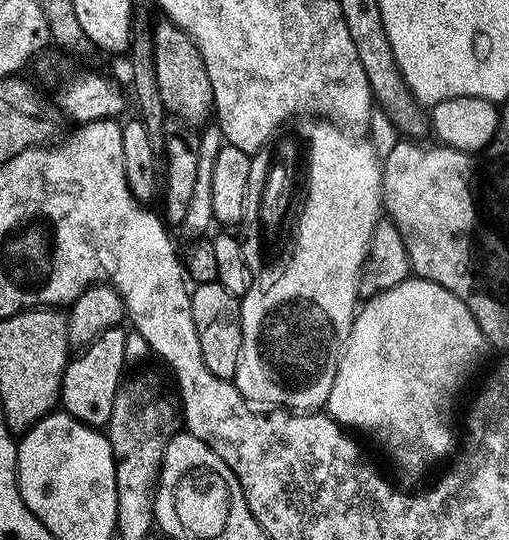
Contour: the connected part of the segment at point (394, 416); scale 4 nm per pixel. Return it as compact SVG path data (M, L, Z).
M417 278L405 280L404 283L400 286L396 286L392 290L380 292L377 296L369 297L369 299L359 307L354 317L354 325L350 331L350 338L344 345L342 361L338 364L336 378L332 382L332 390L326 399L324 411L326 415L337 420L338 423L347 430L359 428L362 432L371 432L371 434L382 443L383 450L390 455L391 462L398 467L399 474L407 476L410 480L418 480L437 460L444 459L446 455L449 457L451 453L455 451L456 440L454 444L454 436L450 433L450 424L446 421L445 414L438 408L448 407L450 399L465 386L466 379L477 370L478 363L482 360L482 351L484 351L485 348L488 348L487 338L480 330L476 318L472 318L470 308L464 306L464 302L460 302L460 298L456 298L451 292L444 290L444 286L436 286L427 280L419 280Z

